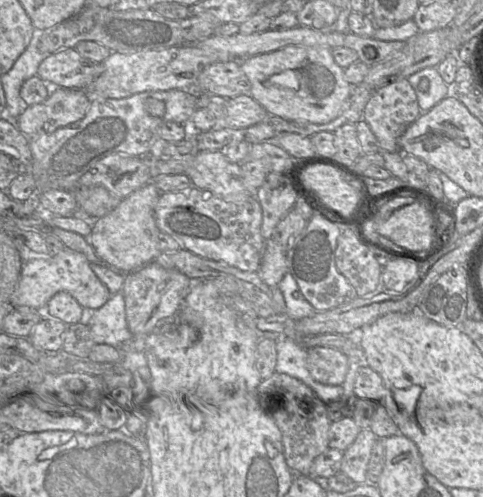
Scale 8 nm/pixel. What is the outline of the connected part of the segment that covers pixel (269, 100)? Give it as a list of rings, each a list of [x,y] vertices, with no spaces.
[[[288,45],[281,49],[244,58],[240,65],[248,77],[250,95],[271,116],[296,122],[325,124],[337,118],[348,103],[352,86],[344,77],[344,69],[334,60],[332,50],[327,47]]]

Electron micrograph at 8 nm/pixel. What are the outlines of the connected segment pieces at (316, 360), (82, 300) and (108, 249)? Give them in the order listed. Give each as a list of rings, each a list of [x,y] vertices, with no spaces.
[[[318,346],[308,350],[307,367],[318,383],[342,385],[348,371],[348,357],[337,349]]]
[[[72,249],[51,256],[30,257],[23,264],[17,286],[10,296],[10,304],[44,310],[49,300],[58,292],[68,292],[83,308],[97,310],[108,302],[112,294],[95,275],[86,256]]]
[[[153,183],[133,192],[105,217],[98,219],[89,236],[89,242],[98,257],[110,268],[124,273],[133,272],[153,262],[160,253],[158,229],[154,208],[161,192]]]

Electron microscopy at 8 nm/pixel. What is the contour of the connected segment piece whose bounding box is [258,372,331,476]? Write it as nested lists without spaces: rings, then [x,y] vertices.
[[[279,372],[262,381],[258,400],[281,430],[288,467],[297,475],[308,476],[314,459],[329,449],[331,420],[326,413],[326,403],[302,381]]]

